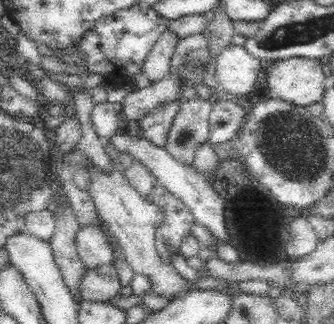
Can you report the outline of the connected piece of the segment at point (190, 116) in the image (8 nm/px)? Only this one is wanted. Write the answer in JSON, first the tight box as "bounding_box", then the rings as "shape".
{"bounding_box":[163,97,211,166],"shape":[[[201,97],[183,100],[178,114],[174,116],[163,148],[181,164],[192,166],[196,148],[200,144],[208,144],[211,108],[209,100]]]}

